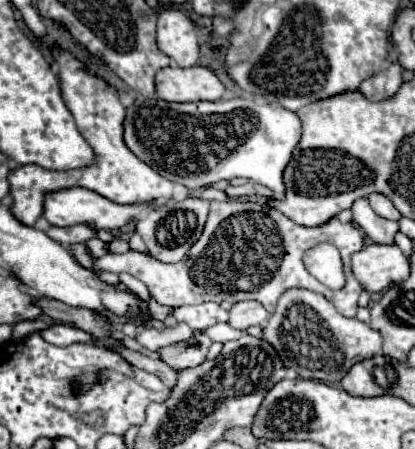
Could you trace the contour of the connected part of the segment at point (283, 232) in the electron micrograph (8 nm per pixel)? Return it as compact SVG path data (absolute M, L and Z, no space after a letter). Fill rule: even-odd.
M228 200L228 202L212 202L208 222L204 226L202 236L198 242L188 250L186 258L176 264L158 262L148 252L128 250L126 254L112 254L108 252L100 260L92 260L88 248L84 244L74 244L72 254L76 260L90 270L108 270L108 272L128 272L142 280L150 296L164 306L180 308L186 304L202 304L202 302L240 302L240 300L258 300L268 312L274 312L276 300L288 288L310 288L314 292L324 294L340 314L356 316L358 310L358 296L362 292L362 284L354 278L350 268L350 256L364 246L364 234L358 224L354 222L340 222L338 216L330 218L322 226L306 228L292 222L288 216L270 208L266 204L248 202L248 200ZM318 242L334 244L344 262L346 286L342 290L330 290L320 284L302 262L302 254Z

